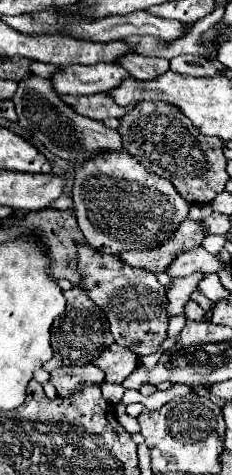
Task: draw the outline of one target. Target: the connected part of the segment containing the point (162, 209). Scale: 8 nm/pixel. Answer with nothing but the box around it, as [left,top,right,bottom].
[73,151,189,255]

